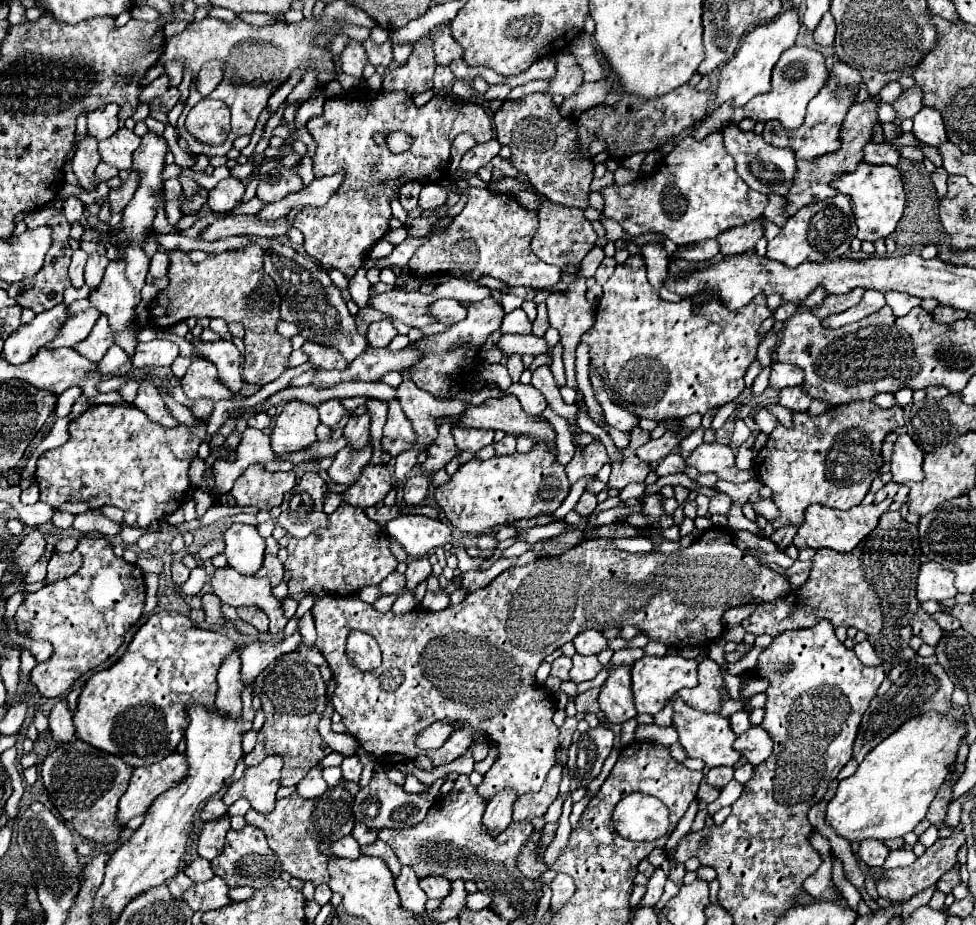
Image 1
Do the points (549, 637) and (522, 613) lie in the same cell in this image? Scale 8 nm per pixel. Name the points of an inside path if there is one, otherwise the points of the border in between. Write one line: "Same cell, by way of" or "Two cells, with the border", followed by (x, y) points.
Same cell, by way of (530, 633)

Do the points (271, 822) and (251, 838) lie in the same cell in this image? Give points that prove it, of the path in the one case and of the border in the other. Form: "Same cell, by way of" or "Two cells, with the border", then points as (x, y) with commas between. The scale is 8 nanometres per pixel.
Two cells, with the border (247, 823), (255, 825), (264, 832), (268, 845), (280, 860), (283, 870)

